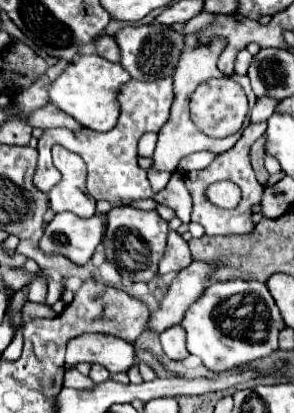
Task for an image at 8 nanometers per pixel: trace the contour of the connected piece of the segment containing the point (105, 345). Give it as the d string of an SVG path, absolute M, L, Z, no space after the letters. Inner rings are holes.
M84 334L82 338L74 338L66 348L66 366L76 366L78 362L98 362L110 374L128 372L136 364L134 348L120 338L100 336L100 334Z

